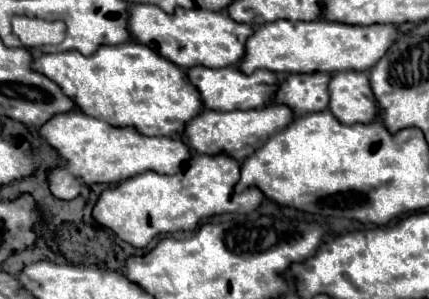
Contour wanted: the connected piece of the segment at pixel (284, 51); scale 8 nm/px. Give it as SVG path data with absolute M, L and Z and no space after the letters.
M277 20L255 28L247 38L245 54L239 62L239 70L251 74L255 70L271 70L275 74L333 74L339 70L369 70L395 42L395 26L347 26L325 20L311 22L289 22Z

